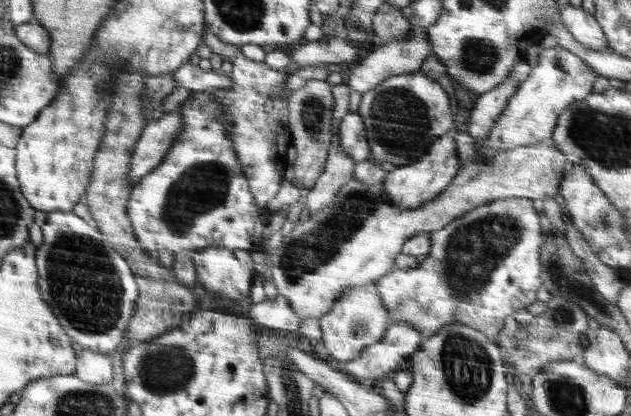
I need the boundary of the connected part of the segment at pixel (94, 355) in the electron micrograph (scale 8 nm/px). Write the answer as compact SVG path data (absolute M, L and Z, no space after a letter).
M83 348L81 354L76 355L76 376L95 385L111 383L113 379L111 356L111 353Z

